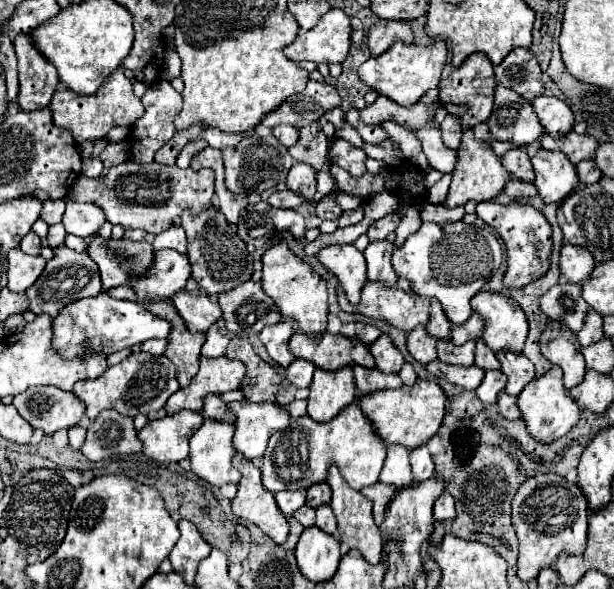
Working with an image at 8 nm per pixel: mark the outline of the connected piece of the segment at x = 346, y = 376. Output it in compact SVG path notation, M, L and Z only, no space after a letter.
M344 366L332 372L316 368L308 396L308 416L312 420L328 422L354 400L356 384L352 366Z

